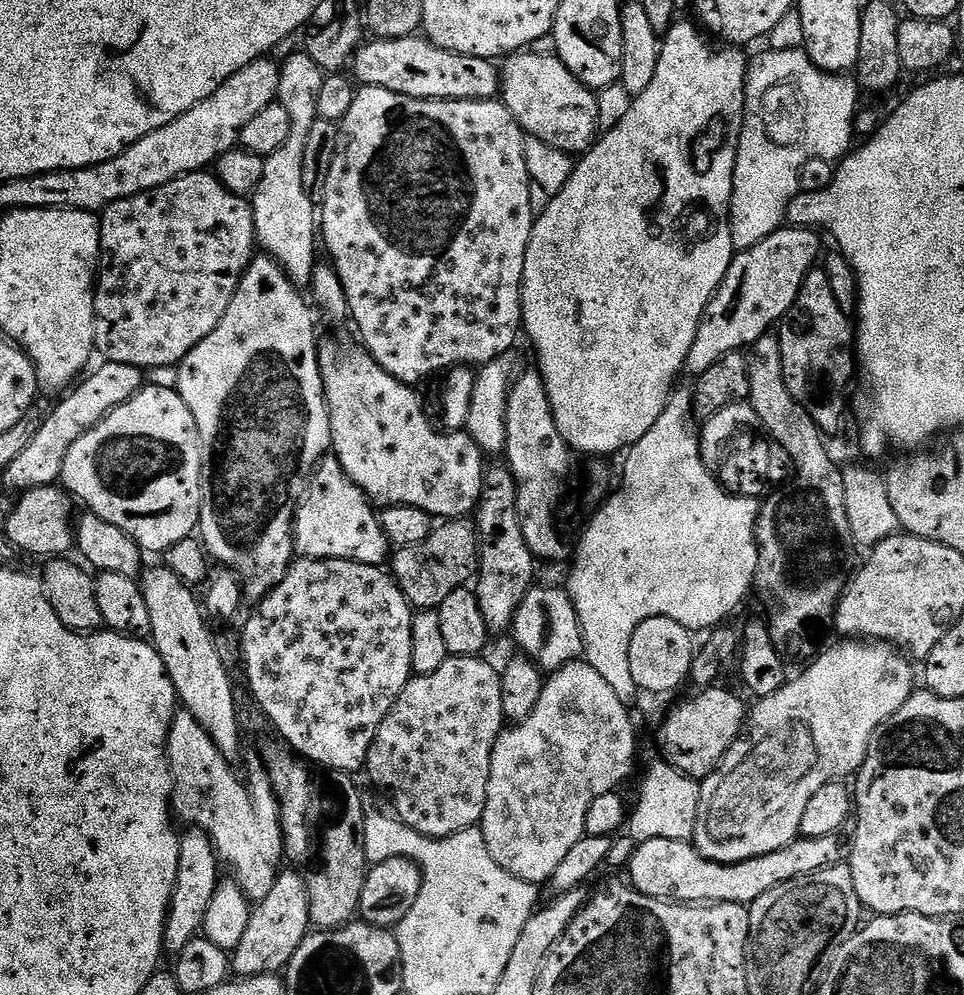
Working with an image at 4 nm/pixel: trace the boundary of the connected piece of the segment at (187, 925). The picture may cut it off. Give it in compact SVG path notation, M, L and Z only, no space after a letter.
M192 835L196 836L180 836L178 876L174 882L172 900L168 904L168 920L164 923L164 952L168 954L178 954L190 941L197 939L198 933L204 927L206 910L216 893L216 849L212 847L212 840L208 836Z

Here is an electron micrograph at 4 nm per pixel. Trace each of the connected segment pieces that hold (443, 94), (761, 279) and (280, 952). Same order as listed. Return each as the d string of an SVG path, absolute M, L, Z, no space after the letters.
M408 35L396 39L372 38L369 44L361 43L350 61L350 69L352 68L358 82L355 80L355 83L370 88L385 88L394 94L402 94L415 100L490 100L499 95L500 70L493 61L459 56L431 46L425 47L424 60L420 60L420 44L416 39L415 35Z
M808 226L788 227L780 227L770 238L758 242L758 246L733 255L720 289L712 296L700 320L694 346L690 346L686 365L689 373L710 370L718 358L747 349L763 335L771 333L792 309L806 274L817 267L821 259L821 233Z
M281 871L274 886L270 886L270 894L266 894L266 898L262 898L251 909L252 917L246 926L246 934L242 934L242 942L238 942L230 956L230 968L237 977L261 976L267 972L276 974L287 969L298 946L302 946L302 942L310 935L308 891L303 875L299 871L291 871Z

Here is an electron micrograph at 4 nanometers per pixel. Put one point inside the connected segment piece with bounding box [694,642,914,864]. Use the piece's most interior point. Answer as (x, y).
(813, 731)

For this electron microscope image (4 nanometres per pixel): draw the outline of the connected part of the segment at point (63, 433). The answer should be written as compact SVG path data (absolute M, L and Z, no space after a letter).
M107 362L101 365L97 372L89 371L71 389L73 392L45 420L39 421L34 438L30 438L30 446L26 446L26 450L22 450L2 473L6 487L13 488L16 494L23 494L29 488L47 488L55 485L61 479L60 471L70 445L78 442L82 434L86 434L105 416L127 402L145 383L145 373L134 366Z

